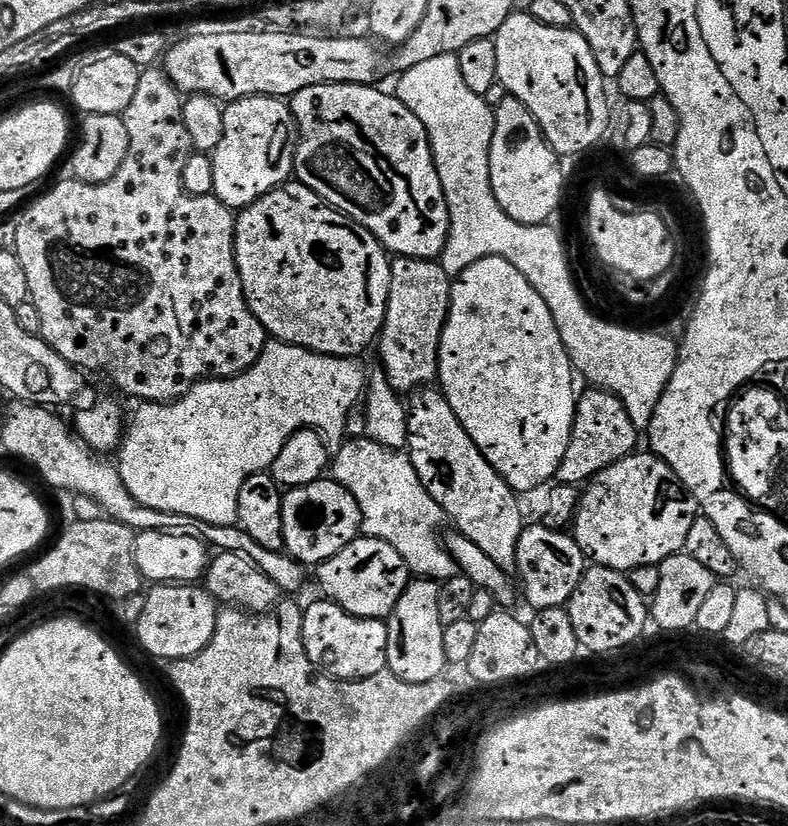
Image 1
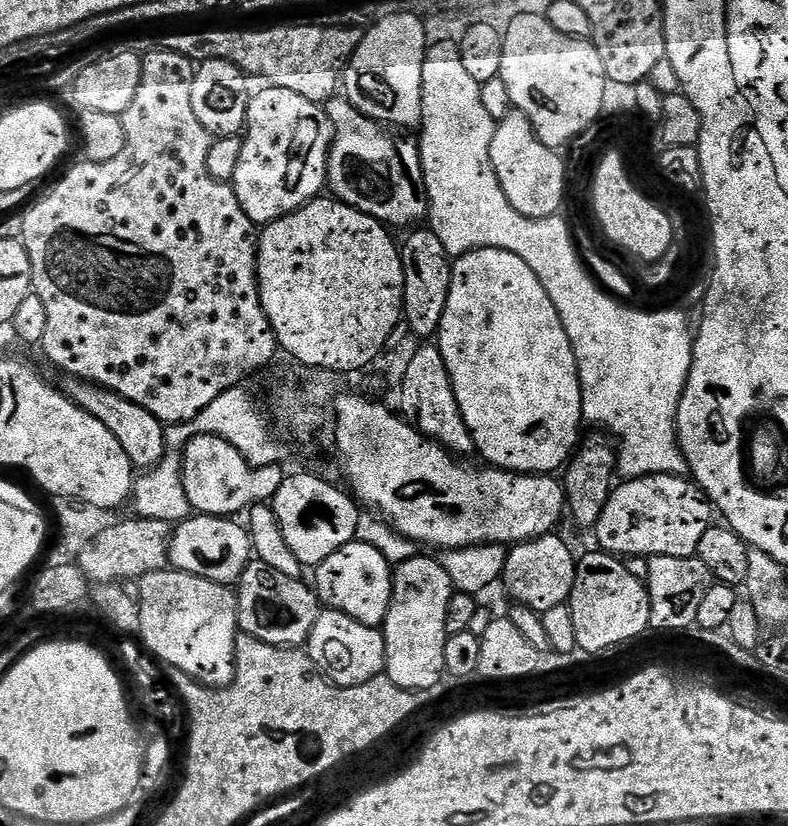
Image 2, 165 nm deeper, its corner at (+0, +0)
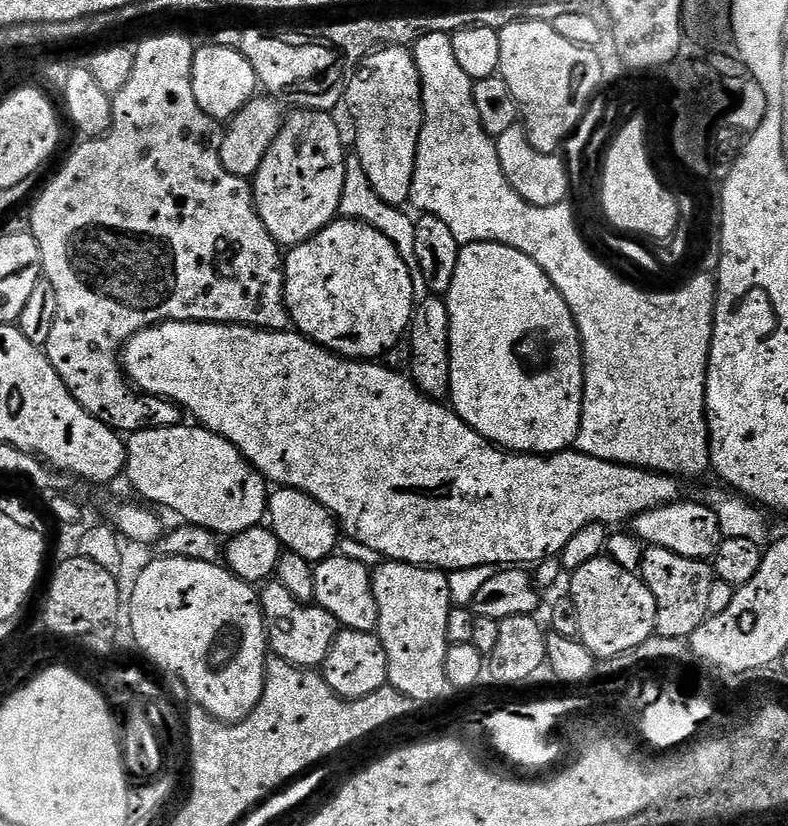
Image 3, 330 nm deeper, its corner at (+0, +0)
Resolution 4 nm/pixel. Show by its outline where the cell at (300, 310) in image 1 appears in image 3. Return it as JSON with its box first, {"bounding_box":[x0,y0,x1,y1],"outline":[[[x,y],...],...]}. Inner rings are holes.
{"bounding_box":[284,218,416,362],"outline":[[[343,218],[333,220],[321,232],[314,234],[306,242],[287,249],[284,256],[284,301],[288,307],[288,319],[291,327],[300,335],[308,340],[313,340],[315,344],[319,344],[321,348],[325,348],[328,352],[335,352],[338,356],[347,356],[349,360],[363,360],[365,362],[375,361],[383,356],[384,352],[390,350],[395,343],[405,339],[408,326],[412,323],[412,309],[416,304],[414,284],[411,282],[411,270],[406,262],[402,260],[402,256],[395,248],[394,242],[390,242],[390,239],[386,238],[384,234],[360,220]]]}

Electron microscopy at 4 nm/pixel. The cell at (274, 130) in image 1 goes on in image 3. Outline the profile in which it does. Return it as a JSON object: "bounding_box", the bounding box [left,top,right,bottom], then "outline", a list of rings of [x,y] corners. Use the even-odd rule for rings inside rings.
{"bounding_box":[251,110,346,249],"outline":[[[311,110],[293,111],[293,116],[283,121],[278,138],[270,146],[262,166],[251,181],[252,196],[256,200],[256,209],[276,243],[285,249],[306,242],[337,219],[339,199],[342,198],[344,159],[346,148],[340,137],[340,128],[326,112]]]}

